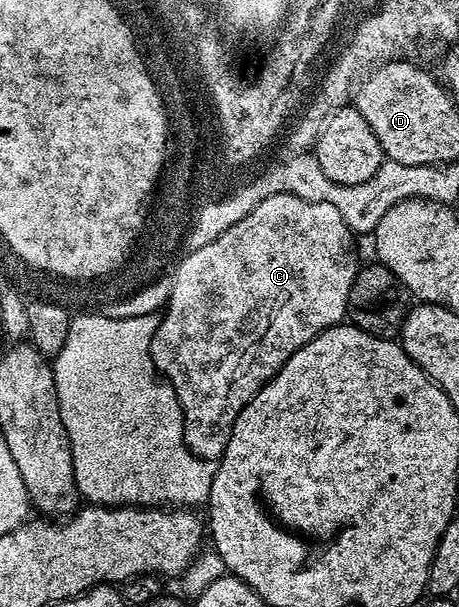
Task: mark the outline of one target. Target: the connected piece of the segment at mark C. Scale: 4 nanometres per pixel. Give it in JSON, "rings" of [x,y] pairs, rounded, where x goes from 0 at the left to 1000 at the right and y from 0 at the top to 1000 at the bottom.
{"rings":[[[601,318],[566,331],[536,357],[499,372],[497,379],[479,386],[468,397],[436,405],[390,433],[377,450],[379,463],[373,468],[370,488],[364,489],[357,512],[351,516],[353,527],[349,521],[336,537],[336,554],[327,558],[327,596],[346,621],[379,638],[397,671],[401,728],[436,755],[460,761],[473,759],[497,735],[497,722],[505,715],[505,702],[523,675],[532,675],[532,669],[549,662],[553,651],[623,601],[627,590],[636,590],[645,577],[680,563],[680,557],[688,557],[706,544],[725,540],[728,535],[743,534],[756,526],[754,499],[763,489],[763,468],[771,463],[776,446],[773,437],[763,437],[763,428],[754,423],[754,414],[763,409],[763,392],[767,381],[741,356],[741,348],[732,346],[732,339],[715,338],[710,333],[664,331],[662,326],[645,325],[636,318]]]}

